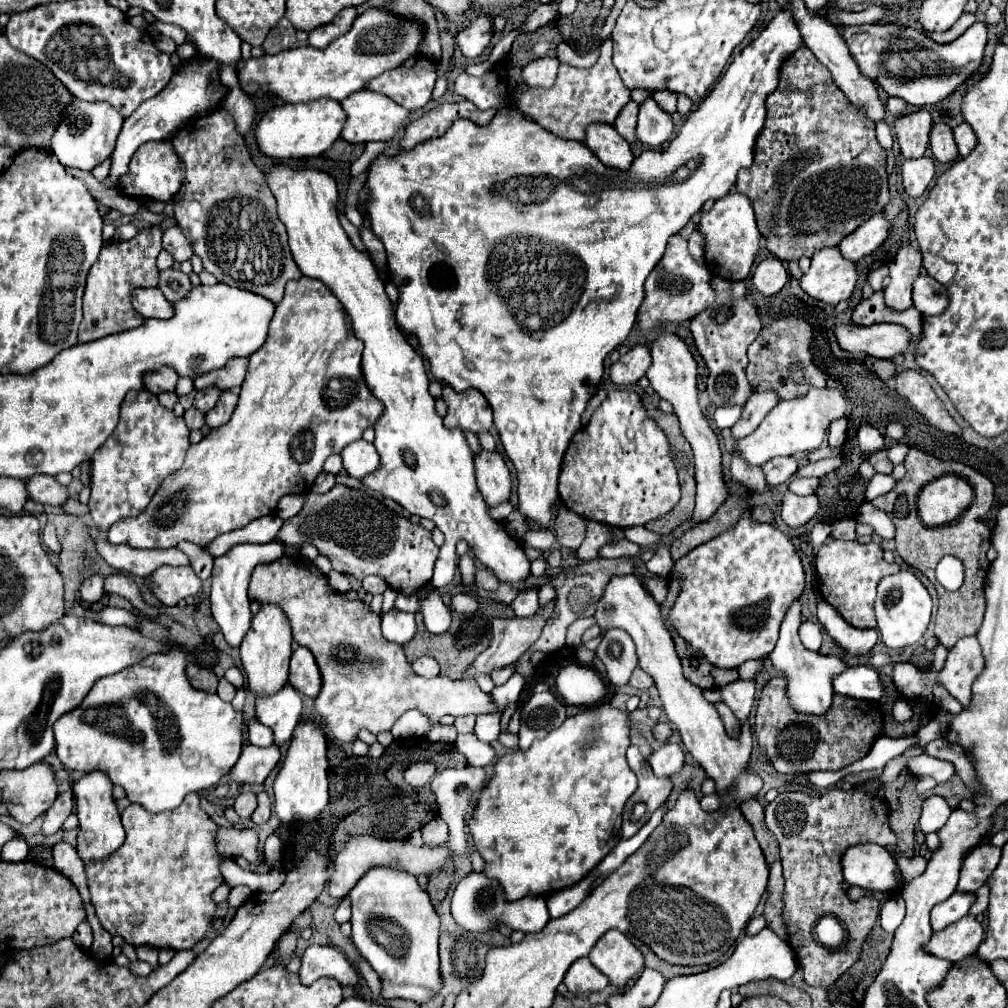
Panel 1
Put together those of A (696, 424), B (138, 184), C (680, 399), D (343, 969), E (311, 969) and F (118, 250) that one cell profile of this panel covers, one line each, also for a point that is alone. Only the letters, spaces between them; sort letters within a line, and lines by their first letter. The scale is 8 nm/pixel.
A C
B
D E
F

